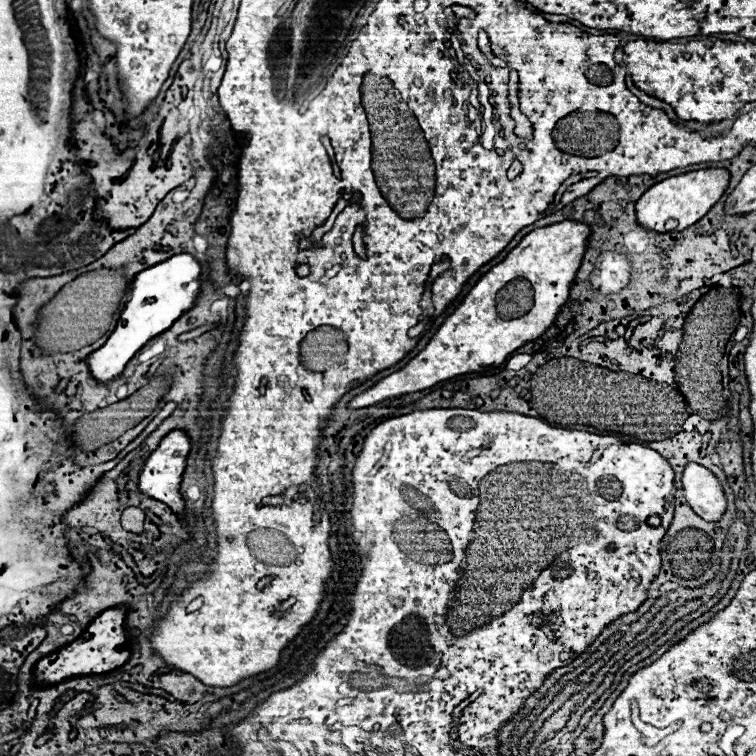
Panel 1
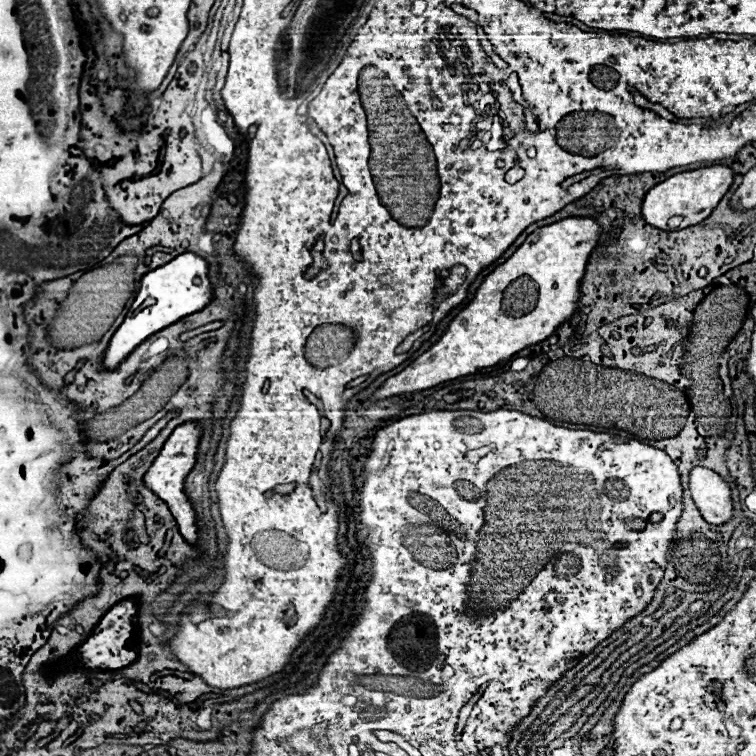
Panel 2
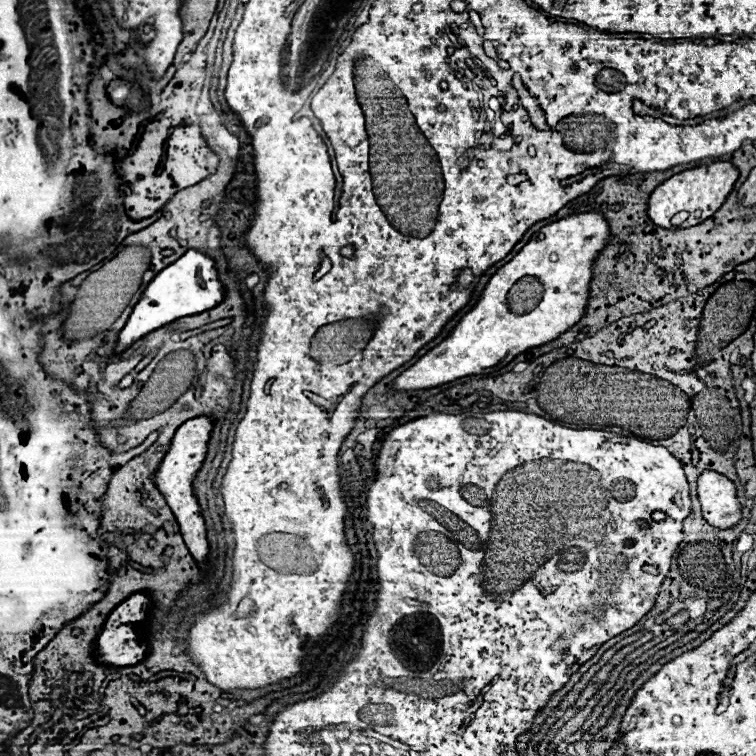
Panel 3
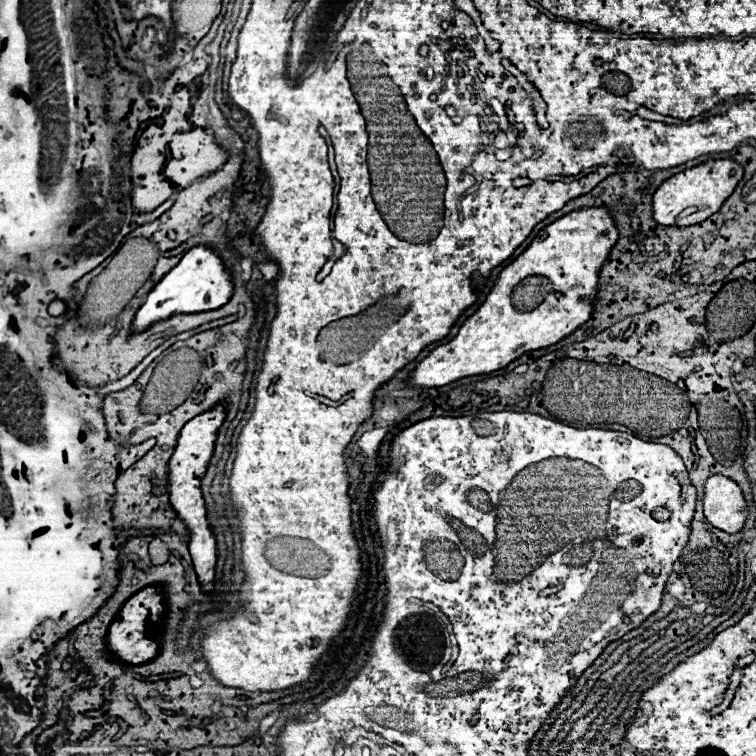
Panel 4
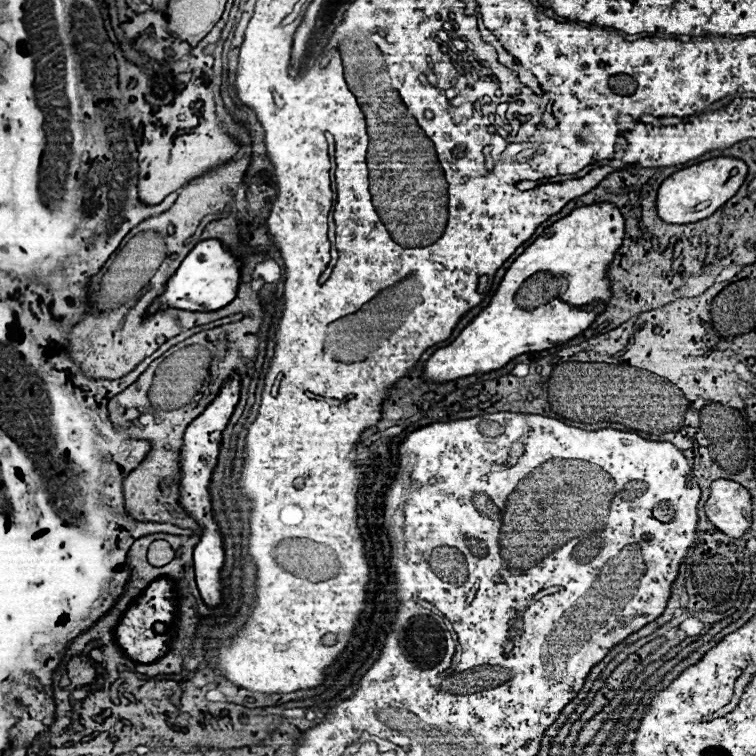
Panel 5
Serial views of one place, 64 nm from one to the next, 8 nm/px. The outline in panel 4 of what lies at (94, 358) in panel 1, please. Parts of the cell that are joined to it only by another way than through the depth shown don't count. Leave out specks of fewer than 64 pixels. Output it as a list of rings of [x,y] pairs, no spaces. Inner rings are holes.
[[[210,244],[194,246],[190,252],[184,254],[180,264],[176,268],[172,268],[156,284],[156,288],[148,294],[148,298],[136,312],[134,330],[142,332],[150,324],[154,324],[158,320],[166,320],[172,314],[196,314],[196,312],[208,312],[208,310],[222,308],[232,298],[232,290],[234,290],[232,274],[226,270],[224,260],[218,256],[214,246],[210,246]]]

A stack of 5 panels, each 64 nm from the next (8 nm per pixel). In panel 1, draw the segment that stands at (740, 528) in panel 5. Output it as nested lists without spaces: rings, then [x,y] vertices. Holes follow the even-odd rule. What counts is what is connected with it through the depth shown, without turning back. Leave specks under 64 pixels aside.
[[[688,464],[682,474],[682,490],[684,498],[692,506],[692,510],[704,518],[706,522],[718,522],[726,508],[726,494],[720,480],[700,464]]]

